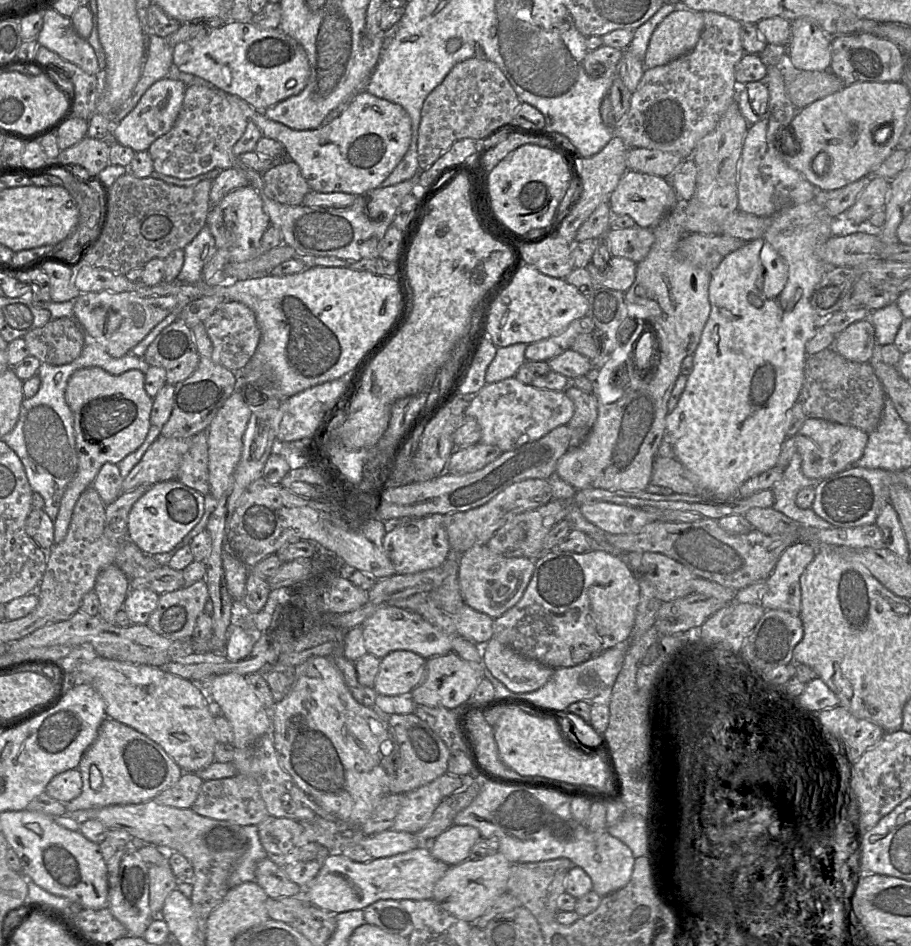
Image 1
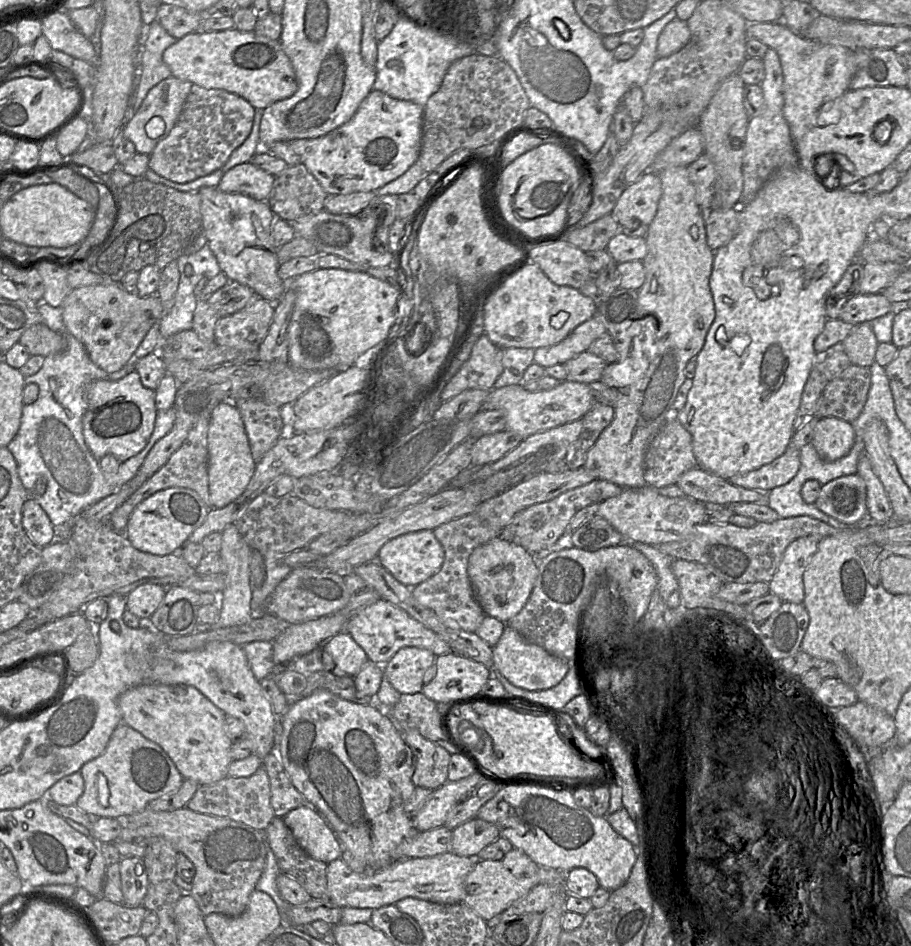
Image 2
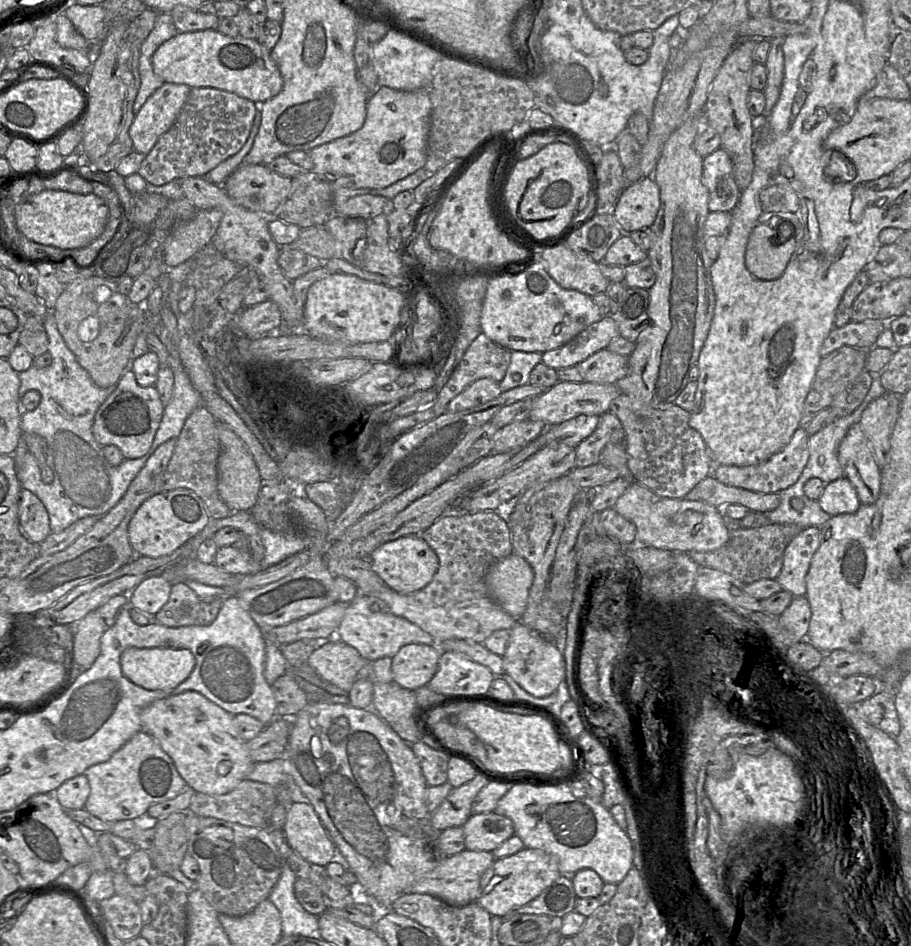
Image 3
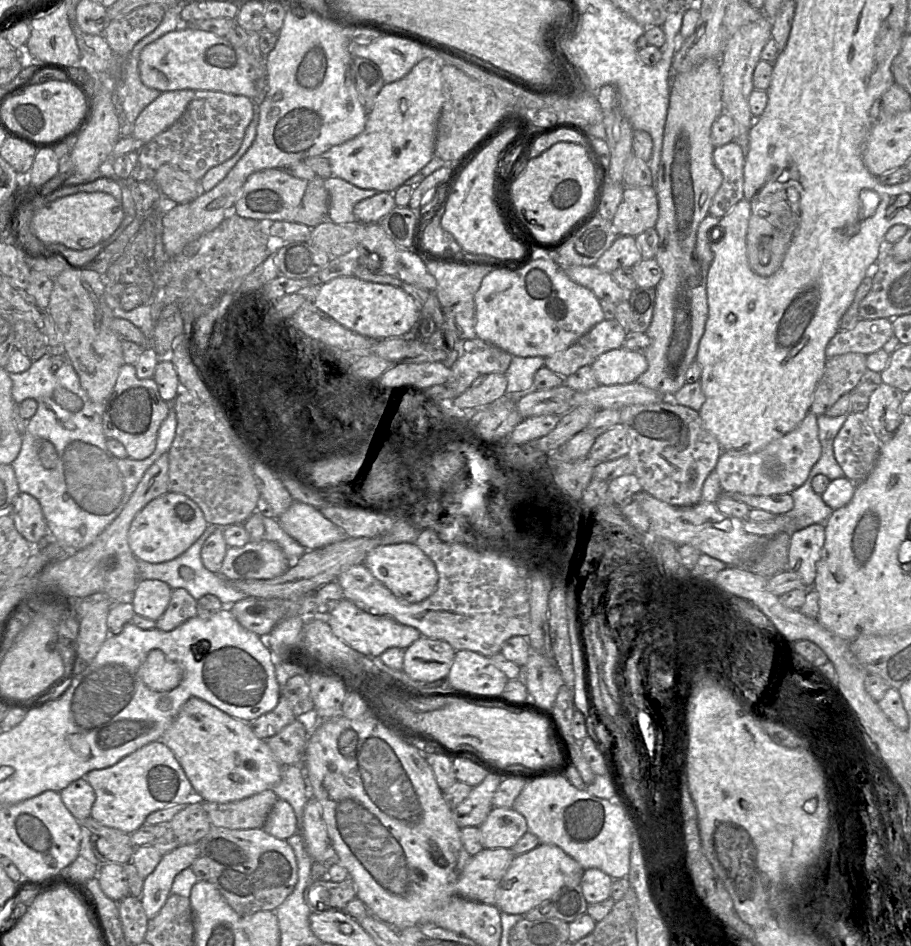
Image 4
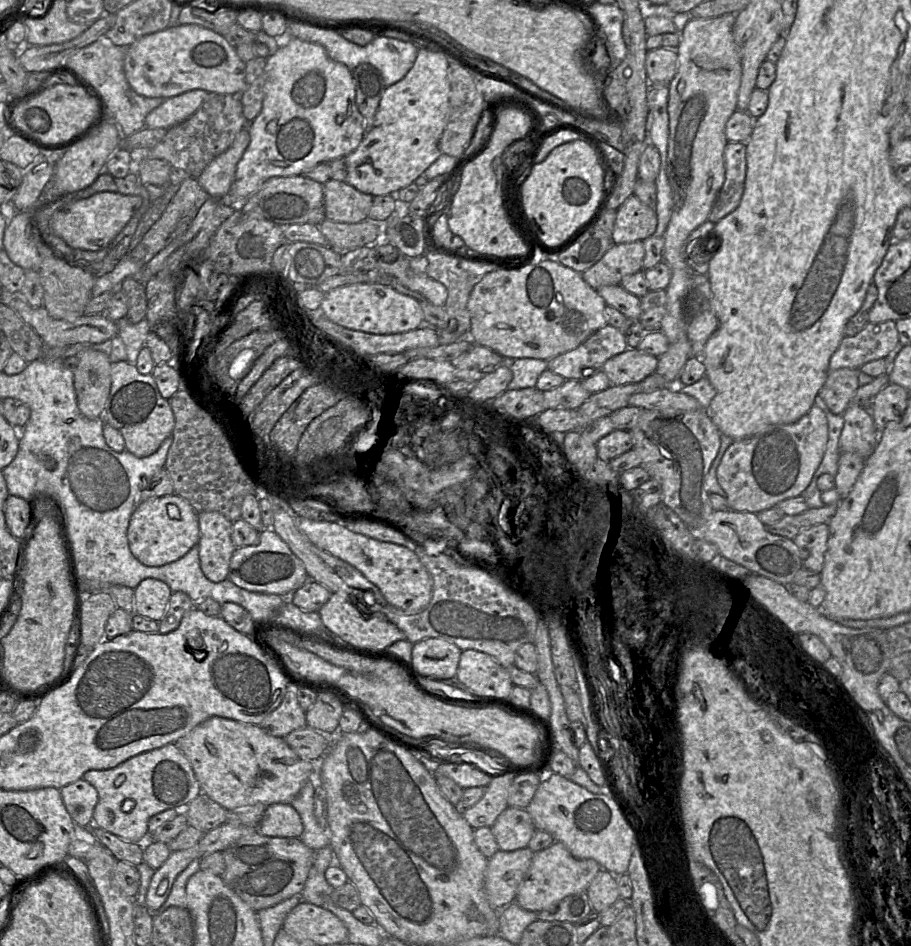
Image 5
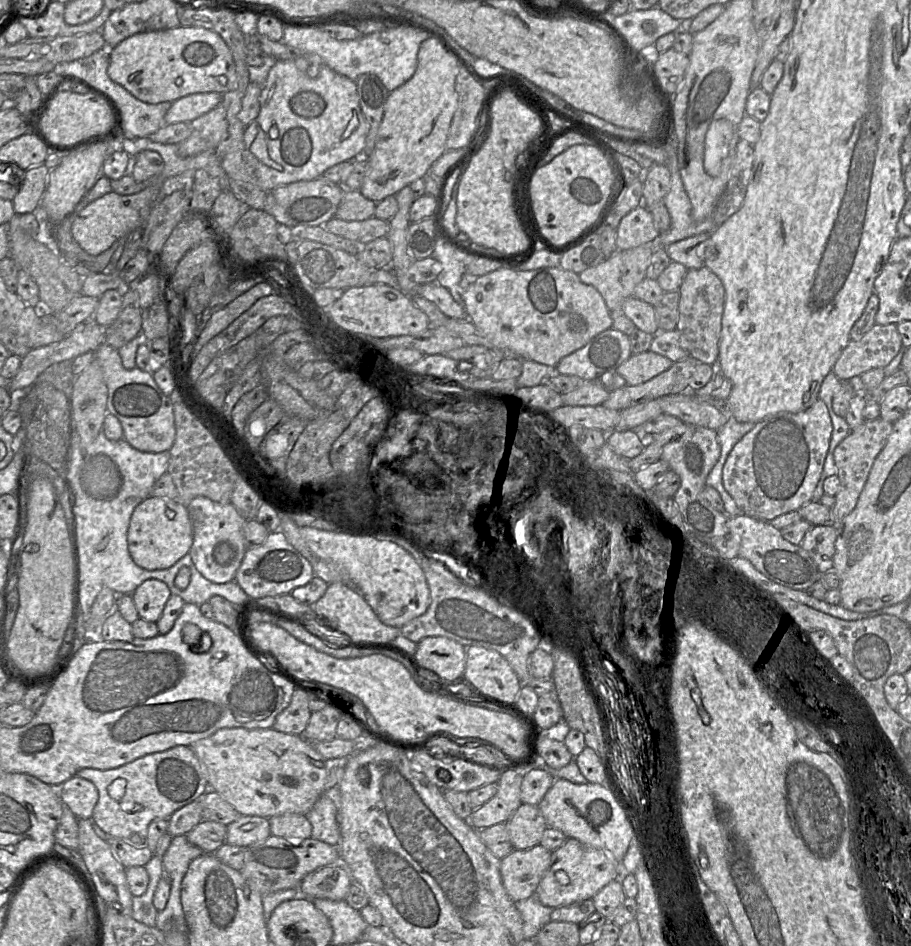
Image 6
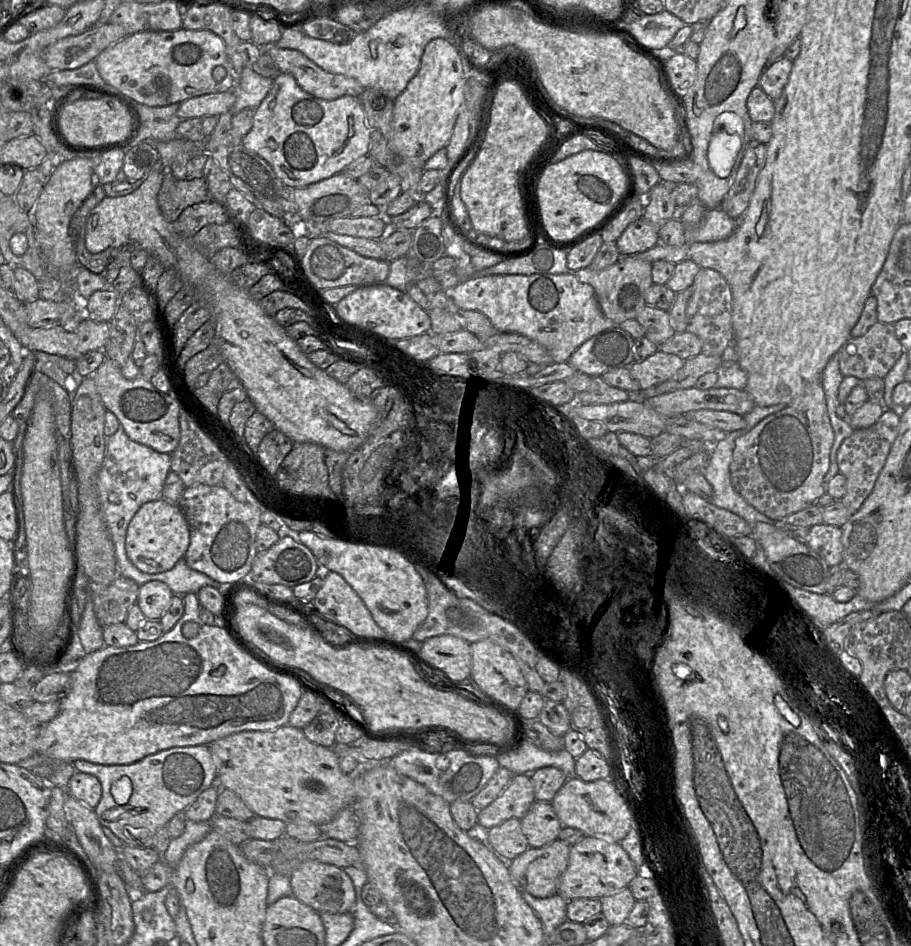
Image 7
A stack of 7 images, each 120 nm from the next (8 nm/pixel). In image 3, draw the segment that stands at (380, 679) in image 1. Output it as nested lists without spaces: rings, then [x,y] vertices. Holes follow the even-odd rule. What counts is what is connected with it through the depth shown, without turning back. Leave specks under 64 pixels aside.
[[[408,644],[392,657],[393,680],[401,687],[409,690],[416,690],[426,686],[435,675],[440,659],[441,651],[437,645]]]

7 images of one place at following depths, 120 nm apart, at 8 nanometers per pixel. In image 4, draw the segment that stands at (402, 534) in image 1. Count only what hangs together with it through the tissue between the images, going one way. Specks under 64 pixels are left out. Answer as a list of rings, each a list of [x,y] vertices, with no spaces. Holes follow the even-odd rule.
[[[398,543],[378,546],[366,556],[365,567],[399,600],[418,603],[434,593],[438,573],[433,561],[414,543]]]

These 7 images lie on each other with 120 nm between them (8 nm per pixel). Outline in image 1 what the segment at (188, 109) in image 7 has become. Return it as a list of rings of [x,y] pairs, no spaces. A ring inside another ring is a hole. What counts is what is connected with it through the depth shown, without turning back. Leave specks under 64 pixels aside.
[[[167,77],[156,81],[144,93],[136,107],[113,127],[117,142],[135,152],[147,151],[155,140],[173,127],[182,107],[186,88],[182,81]]]

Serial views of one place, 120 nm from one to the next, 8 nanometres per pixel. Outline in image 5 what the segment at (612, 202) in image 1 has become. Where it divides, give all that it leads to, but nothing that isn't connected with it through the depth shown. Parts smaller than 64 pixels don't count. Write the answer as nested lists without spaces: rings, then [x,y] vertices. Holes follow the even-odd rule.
[[[633,194],[616,210],[613,244],[643,241],[655,234],[657,224],[656,210],[642,203]]]

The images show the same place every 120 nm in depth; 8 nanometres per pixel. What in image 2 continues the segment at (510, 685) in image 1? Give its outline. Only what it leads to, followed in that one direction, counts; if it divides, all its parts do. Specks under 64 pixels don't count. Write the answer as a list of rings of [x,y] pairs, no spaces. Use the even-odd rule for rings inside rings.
[[[507,625],[497,644],[492,647],[492,651],[493,671],[501,673],[514,686],[528,691],[540,691],[556,686],[566,676],[570,663],[574,663],[574,661],[566,661],[551,654],[541,646],[529,642],[519,632]]]

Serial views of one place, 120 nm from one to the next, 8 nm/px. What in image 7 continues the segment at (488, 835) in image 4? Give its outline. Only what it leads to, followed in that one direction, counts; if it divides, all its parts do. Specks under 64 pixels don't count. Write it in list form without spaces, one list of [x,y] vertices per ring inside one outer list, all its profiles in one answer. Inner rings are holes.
[[[535,801],[520,820],[529,848],[541,848],[558,838],[562,824],[550,802]]]

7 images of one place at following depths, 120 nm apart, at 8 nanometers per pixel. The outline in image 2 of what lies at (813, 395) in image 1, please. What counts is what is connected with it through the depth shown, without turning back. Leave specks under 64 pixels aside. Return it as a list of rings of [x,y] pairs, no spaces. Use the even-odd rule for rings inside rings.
[[[850,365],[824,388],[815,417],[835,417],[852,423],[861,414],[871,386],[868,367]]]

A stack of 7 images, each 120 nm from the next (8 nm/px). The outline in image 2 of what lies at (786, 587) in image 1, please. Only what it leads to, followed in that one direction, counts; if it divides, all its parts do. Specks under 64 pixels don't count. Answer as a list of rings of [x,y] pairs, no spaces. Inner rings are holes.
[[[800,537],[787,546],[769,582],[771,594],[778,596],[783,602],[803,604],[803,574],[822,538],[824,537]]]

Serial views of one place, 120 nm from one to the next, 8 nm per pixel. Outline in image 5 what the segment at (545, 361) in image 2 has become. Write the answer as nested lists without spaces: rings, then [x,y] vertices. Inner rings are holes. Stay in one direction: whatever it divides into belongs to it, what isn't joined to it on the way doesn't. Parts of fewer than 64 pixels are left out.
[[[606,325],[577,348],[547,361],[547,369],[565,380],[581,381],[600,371],[607,360],[628,349],[622,332]]]

